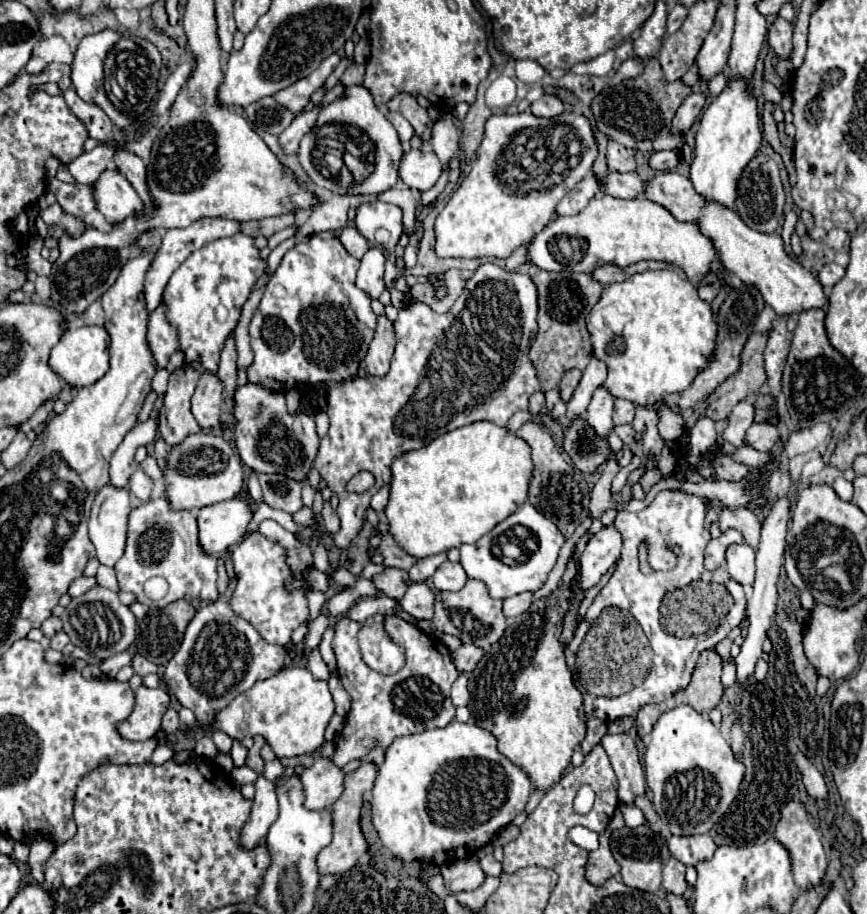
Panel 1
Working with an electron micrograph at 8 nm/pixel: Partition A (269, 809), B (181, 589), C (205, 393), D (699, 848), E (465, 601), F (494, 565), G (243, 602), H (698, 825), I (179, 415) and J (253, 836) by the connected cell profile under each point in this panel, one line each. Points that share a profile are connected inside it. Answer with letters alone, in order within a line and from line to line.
A J
B
C
D
E
F
G
H
I

